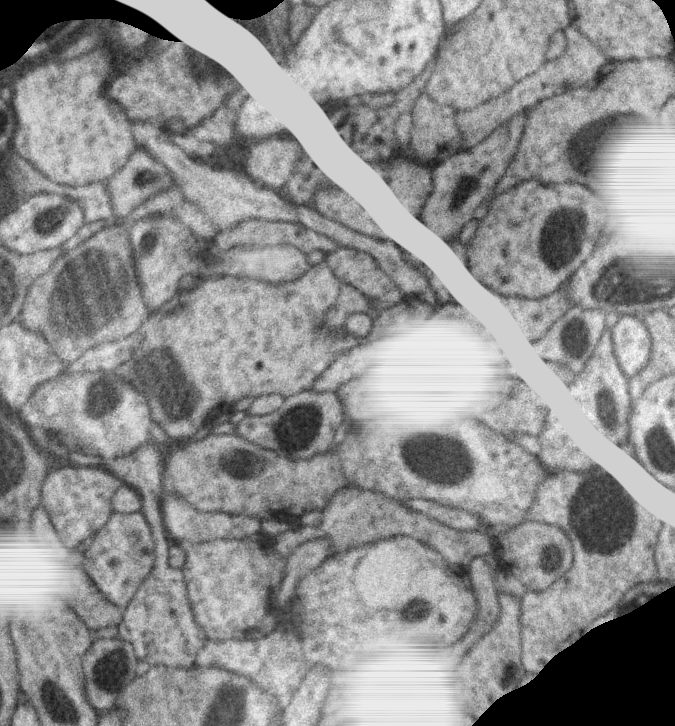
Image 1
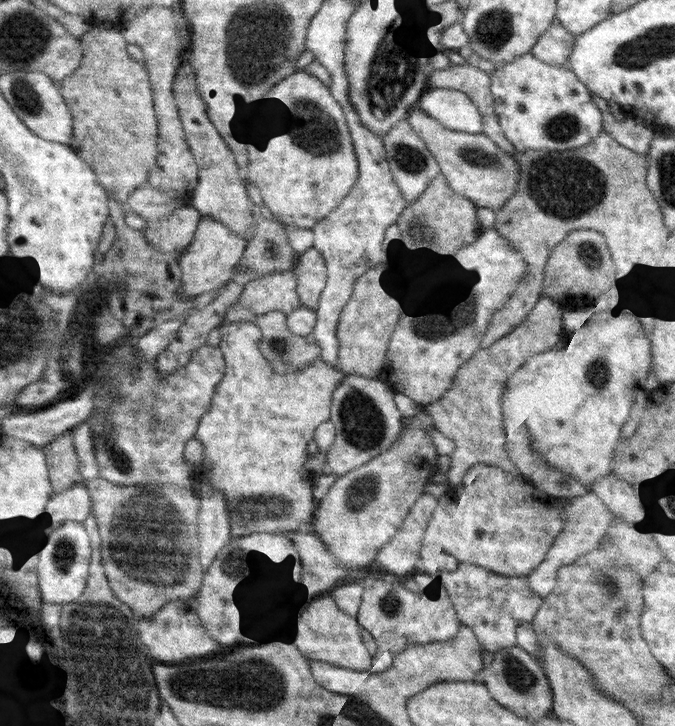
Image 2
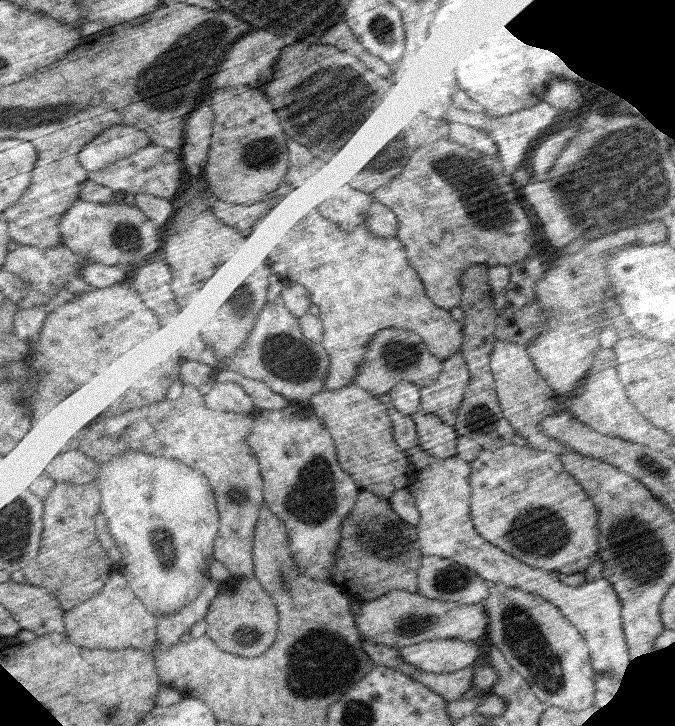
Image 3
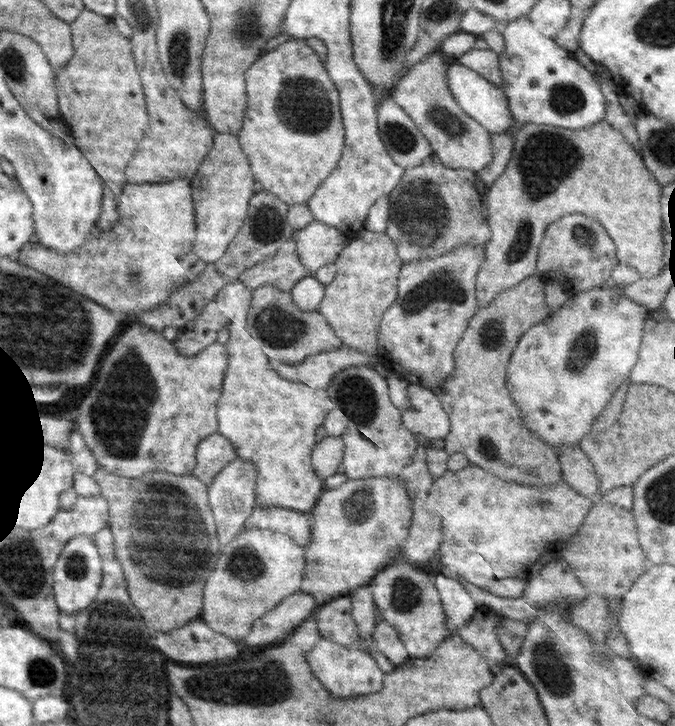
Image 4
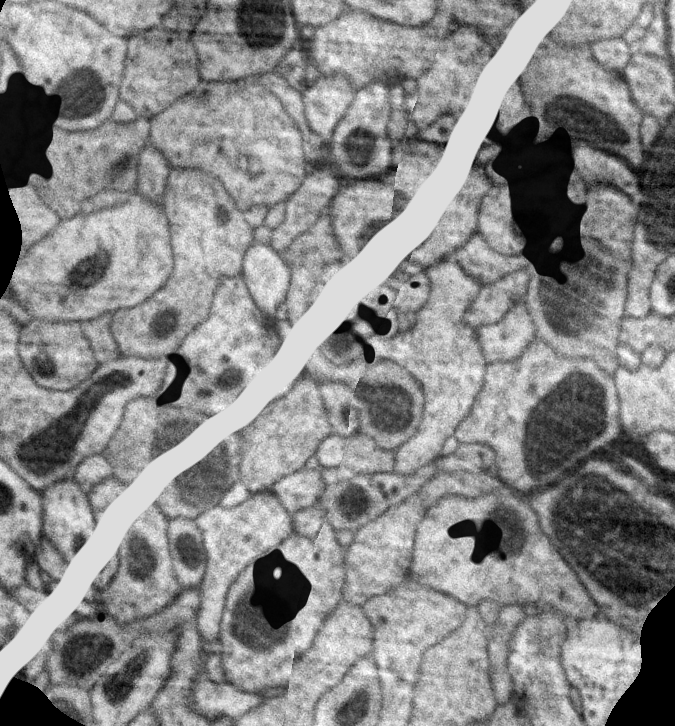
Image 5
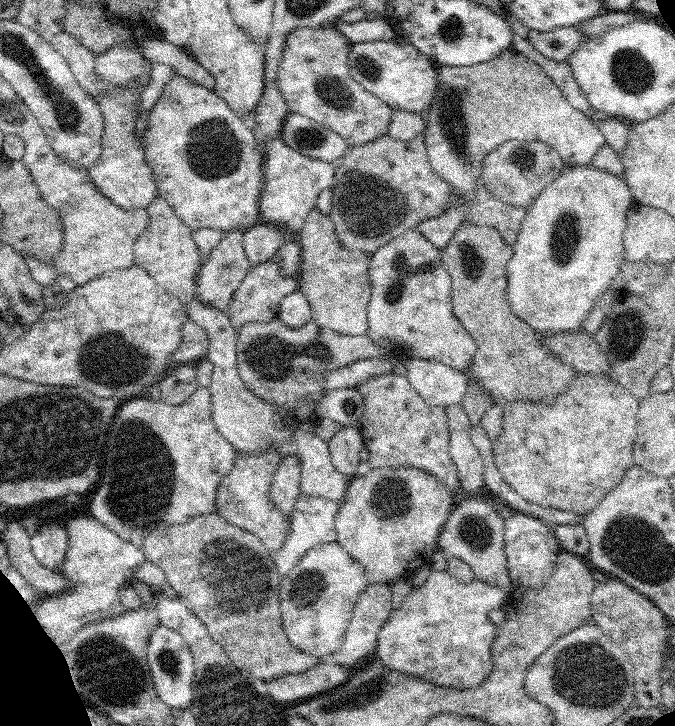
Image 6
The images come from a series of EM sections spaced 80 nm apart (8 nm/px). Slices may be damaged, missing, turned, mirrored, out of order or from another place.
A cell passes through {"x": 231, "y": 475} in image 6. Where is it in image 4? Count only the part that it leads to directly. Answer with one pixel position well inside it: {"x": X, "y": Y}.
{"x": 215, "y": 453}

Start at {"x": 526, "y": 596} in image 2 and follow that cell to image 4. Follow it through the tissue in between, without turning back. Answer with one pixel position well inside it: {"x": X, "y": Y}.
{"x": 480, "y": 634}

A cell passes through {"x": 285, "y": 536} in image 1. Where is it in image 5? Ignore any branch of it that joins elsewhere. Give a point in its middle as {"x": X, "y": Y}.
{"x": 209, "y": 236}

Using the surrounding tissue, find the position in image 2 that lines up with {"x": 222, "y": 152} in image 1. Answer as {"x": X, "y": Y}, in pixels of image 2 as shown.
{"x": 82, "y": 368}

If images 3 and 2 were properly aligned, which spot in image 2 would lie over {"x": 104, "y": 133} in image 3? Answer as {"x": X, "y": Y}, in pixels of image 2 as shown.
{"x": 330, "y": 690}

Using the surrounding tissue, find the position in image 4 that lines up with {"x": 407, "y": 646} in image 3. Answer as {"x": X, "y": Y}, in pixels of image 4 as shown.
{"x": 481, "y": 120}

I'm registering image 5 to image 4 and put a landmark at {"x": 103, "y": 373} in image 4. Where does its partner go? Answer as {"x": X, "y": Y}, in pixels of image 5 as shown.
{"x": 569, "y": 461}

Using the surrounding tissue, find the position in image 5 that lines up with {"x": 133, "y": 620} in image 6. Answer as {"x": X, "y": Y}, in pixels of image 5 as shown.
{"x": 672, "y": 334}

